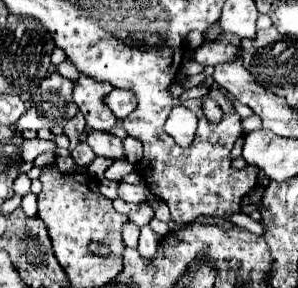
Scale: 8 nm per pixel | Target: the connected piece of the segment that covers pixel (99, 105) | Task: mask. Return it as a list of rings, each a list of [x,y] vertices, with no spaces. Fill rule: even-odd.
[[[85,74],[79,76],[79,80],[75,82],[73,100],[77,102],[79,110],[85,114],[87,126],[91,126],[95,130],[103,130],[103,132],[109,130],[111,126],[115,126],[117,118],[105,104],[105,96],[111,90],[113,90],[113,86],[107,82],[95,82],[93,78],[89,78]]]

